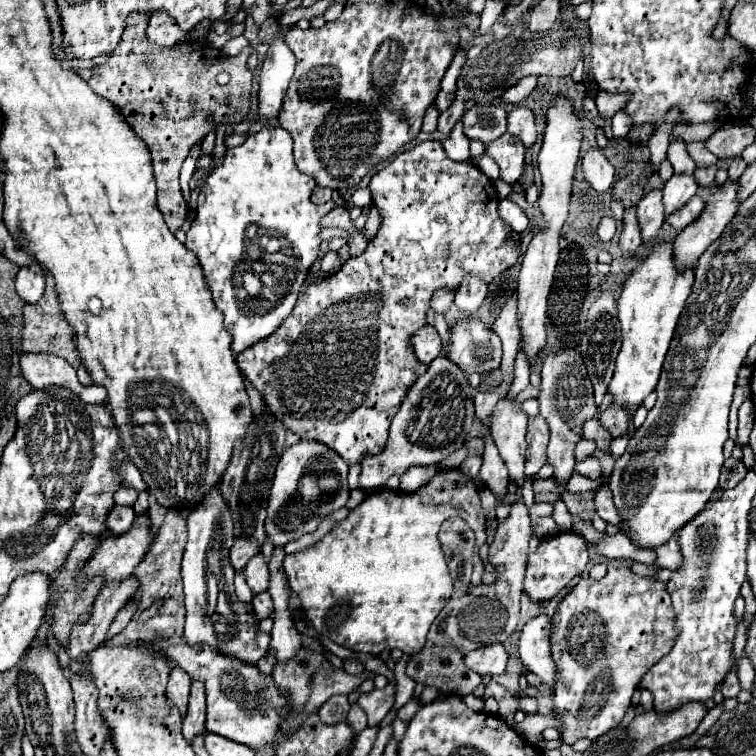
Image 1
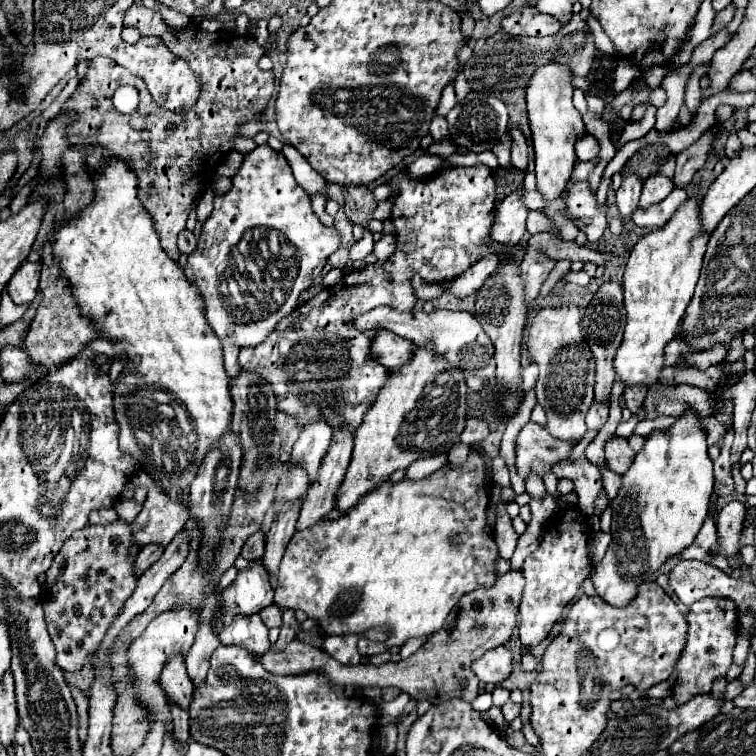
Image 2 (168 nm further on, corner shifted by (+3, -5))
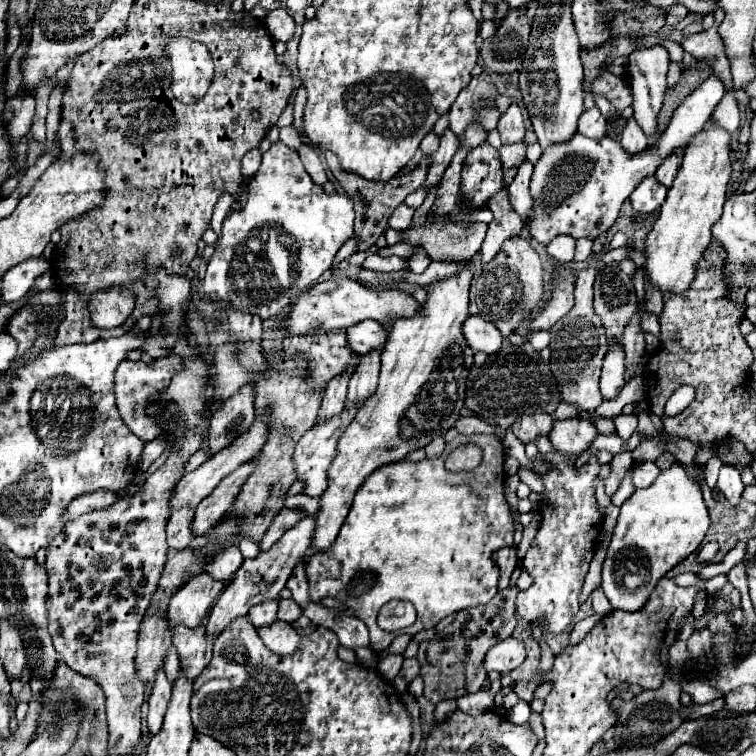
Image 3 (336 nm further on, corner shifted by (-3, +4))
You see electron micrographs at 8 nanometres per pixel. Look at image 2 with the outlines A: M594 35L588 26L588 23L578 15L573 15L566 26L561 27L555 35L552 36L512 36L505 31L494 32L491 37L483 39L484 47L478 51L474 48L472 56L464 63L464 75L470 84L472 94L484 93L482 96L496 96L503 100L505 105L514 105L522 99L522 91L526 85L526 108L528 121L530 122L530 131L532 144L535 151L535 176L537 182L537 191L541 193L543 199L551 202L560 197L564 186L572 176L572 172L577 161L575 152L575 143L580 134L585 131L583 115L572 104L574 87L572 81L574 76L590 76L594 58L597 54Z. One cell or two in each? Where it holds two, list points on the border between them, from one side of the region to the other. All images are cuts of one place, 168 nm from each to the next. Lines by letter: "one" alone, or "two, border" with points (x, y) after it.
A: two, border (574, 75), (568, 65), (549, 61), (538, 66), (533, 71), (527, 80), (527, 84)

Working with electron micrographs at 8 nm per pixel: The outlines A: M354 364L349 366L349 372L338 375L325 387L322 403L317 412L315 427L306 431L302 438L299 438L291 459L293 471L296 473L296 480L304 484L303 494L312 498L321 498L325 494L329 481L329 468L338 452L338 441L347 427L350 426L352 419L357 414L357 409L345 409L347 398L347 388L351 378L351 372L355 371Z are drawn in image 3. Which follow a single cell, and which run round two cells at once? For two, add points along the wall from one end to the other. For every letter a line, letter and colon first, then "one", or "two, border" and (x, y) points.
A: two, border (344, 410), (329, 420), (315, 426)

